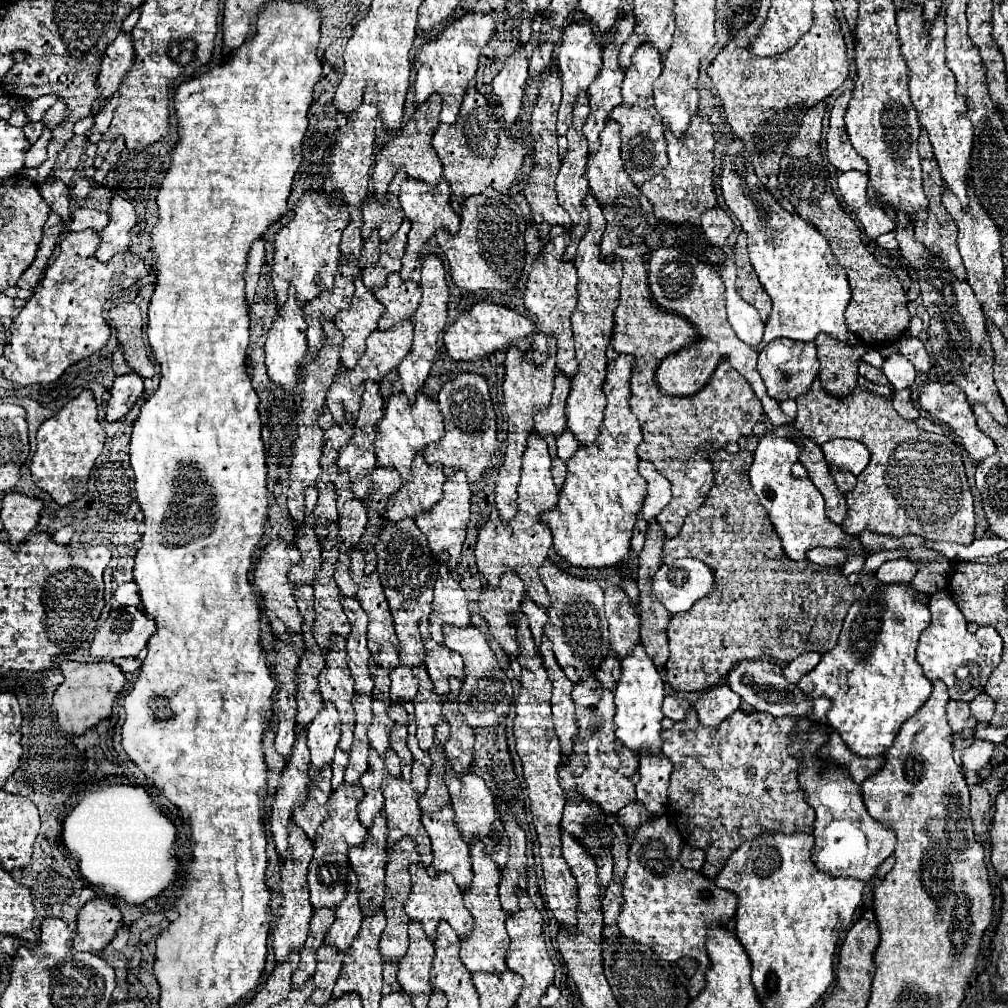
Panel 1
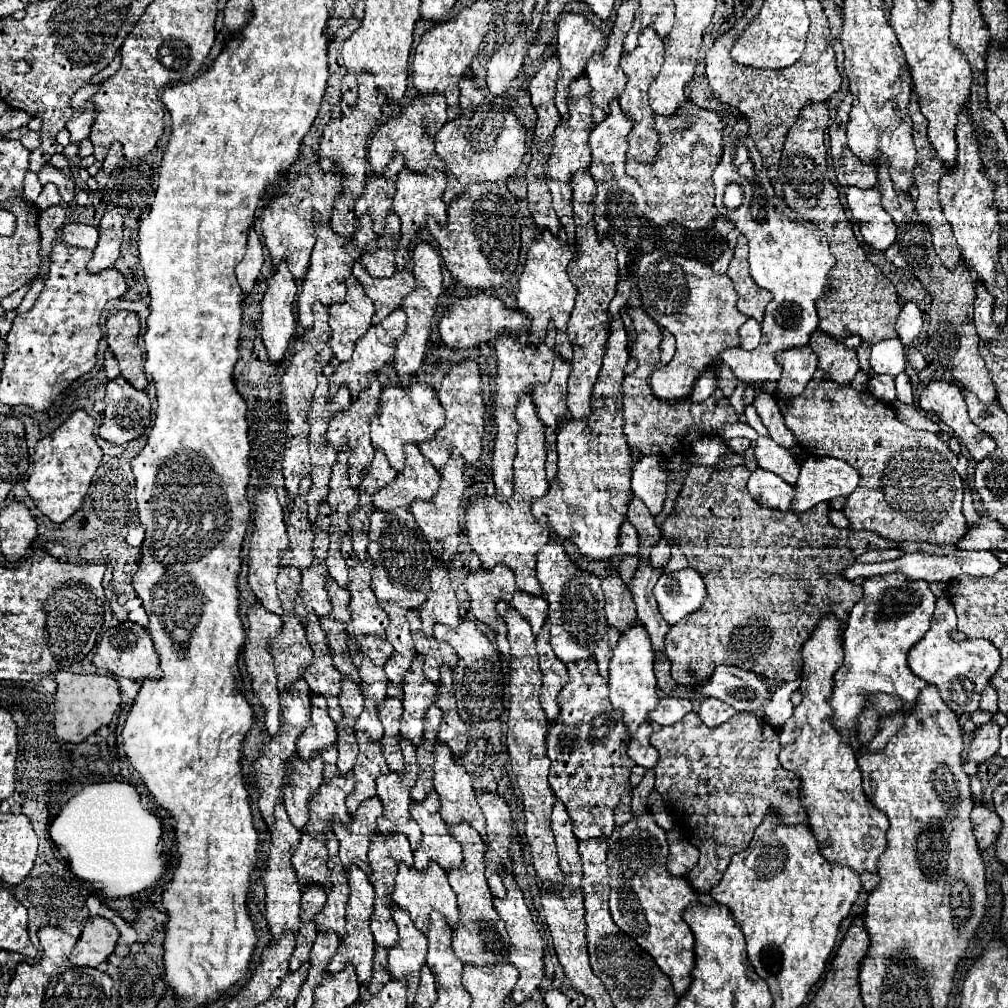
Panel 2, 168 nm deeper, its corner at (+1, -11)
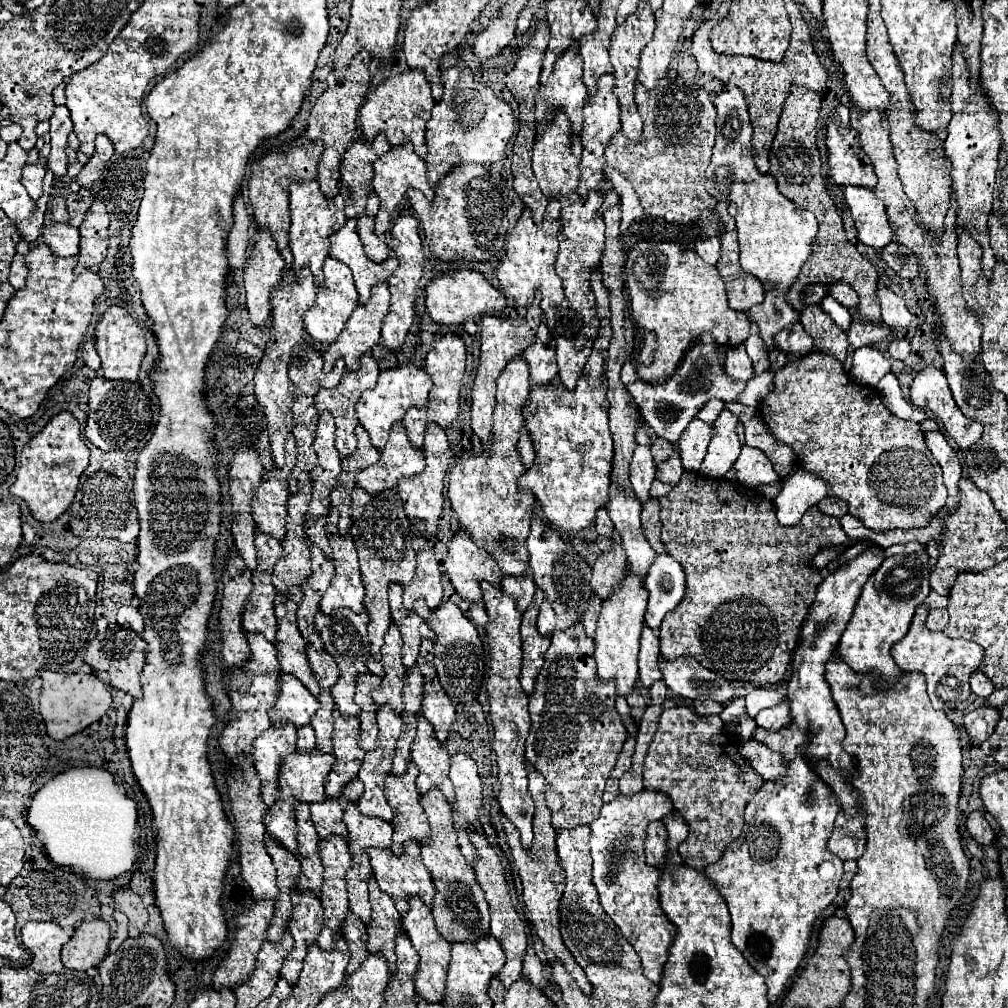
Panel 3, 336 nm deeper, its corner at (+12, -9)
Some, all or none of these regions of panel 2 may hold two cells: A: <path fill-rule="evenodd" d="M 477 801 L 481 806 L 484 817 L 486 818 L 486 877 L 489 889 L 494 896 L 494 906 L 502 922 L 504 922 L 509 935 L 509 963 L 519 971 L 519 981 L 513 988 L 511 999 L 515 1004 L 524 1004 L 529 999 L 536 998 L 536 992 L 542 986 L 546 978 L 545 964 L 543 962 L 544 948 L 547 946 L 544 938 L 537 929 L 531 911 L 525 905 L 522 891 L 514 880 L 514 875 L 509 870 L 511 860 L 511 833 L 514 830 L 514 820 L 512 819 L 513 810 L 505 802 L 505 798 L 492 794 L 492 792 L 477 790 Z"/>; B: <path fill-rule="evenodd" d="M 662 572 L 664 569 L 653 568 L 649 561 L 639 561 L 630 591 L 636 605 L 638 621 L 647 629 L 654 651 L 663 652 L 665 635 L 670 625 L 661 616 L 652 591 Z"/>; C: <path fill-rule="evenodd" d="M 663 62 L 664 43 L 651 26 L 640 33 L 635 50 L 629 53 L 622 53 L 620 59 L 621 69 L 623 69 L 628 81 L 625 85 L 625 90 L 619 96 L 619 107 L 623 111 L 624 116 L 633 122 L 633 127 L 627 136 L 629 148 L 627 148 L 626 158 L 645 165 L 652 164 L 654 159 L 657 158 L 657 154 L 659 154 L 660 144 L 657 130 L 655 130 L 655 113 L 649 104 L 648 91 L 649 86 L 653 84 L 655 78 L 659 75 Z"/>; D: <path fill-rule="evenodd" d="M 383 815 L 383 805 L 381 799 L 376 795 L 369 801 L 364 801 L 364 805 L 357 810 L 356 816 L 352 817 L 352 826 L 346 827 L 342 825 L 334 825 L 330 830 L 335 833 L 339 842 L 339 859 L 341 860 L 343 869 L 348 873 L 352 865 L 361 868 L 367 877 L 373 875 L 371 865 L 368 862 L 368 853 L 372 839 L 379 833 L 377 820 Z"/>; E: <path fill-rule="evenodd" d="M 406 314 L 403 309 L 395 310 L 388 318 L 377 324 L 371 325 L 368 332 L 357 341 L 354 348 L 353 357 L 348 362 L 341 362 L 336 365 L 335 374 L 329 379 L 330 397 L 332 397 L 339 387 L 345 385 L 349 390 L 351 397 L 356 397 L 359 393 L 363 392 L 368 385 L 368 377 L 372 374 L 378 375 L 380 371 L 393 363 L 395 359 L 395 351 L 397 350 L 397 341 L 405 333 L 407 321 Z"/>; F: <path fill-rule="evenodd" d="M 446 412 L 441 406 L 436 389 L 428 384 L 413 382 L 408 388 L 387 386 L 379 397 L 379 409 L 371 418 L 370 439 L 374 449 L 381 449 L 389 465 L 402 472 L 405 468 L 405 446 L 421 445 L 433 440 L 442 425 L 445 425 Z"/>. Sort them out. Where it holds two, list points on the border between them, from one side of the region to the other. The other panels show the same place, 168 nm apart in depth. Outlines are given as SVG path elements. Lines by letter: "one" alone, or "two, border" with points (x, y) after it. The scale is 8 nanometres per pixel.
A: two, border (508, 868), (506, 867), (500, 873), (505, 896), (503, 898), (494, 898)
B: one
C: one
D: one
E: one
F: one

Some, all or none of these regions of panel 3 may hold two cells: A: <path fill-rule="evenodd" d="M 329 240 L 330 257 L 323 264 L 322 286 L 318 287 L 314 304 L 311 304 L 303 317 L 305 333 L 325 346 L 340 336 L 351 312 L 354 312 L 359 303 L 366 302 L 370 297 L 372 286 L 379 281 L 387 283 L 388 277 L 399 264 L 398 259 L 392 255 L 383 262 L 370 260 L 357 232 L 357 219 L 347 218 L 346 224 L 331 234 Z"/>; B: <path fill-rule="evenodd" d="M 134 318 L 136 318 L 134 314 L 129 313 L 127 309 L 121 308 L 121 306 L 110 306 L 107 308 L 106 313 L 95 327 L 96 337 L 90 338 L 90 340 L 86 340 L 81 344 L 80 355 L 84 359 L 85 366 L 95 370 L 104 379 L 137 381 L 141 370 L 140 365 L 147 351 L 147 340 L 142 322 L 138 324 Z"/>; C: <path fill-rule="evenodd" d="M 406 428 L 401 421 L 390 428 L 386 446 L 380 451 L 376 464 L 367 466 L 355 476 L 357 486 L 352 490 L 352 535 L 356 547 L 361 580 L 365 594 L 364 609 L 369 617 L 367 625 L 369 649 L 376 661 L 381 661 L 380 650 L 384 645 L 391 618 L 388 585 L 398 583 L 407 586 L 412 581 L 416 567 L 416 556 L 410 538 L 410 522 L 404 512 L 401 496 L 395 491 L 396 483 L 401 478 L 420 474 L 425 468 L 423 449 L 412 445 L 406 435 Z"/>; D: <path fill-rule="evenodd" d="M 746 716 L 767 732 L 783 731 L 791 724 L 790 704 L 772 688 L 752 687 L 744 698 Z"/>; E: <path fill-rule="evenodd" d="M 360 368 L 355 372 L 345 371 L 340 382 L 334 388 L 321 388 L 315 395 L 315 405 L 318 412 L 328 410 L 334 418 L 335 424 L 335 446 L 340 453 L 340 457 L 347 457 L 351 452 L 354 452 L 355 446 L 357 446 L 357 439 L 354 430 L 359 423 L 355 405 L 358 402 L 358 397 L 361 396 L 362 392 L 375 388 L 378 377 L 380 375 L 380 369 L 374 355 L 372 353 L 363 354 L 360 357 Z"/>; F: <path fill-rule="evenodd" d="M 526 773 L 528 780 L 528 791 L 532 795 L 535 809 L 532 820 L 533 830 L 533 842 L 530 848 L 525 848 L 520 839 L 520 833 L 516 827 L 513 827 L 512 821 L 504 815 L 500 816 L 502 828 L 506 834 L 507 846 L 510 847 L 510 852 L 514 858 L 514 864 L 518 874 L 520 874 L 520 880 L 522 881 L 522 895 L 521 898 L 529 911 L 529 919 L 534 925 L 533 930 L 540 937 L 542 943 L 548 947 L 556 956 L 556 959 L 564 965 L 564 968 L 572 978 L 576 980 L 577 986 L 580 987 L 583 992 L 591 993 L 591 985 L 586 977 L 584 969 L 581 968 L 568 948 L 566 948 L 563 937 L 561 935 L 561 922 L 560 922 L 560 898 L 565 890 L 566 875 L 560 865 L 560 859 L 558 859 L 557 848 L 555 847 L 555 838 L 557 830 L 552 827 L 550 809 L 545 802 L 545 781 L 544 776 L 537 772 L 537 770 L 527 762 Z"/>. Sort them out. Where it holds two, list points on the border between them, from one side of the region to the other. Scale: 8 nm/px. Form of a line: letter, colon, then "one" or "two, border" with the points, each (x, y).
A: two, border (330, 257), (337, 258), (349, 268), (359, 302)
B: two, border (95, 338), (94, 346), (100, 359), (100, 373)
C: two, border (357, 485), (372, 494), (386, 488), (394, 489)
D: two, border (785, 701), (779, 701), (763, 708), (755, 718)
E: one
F: one

